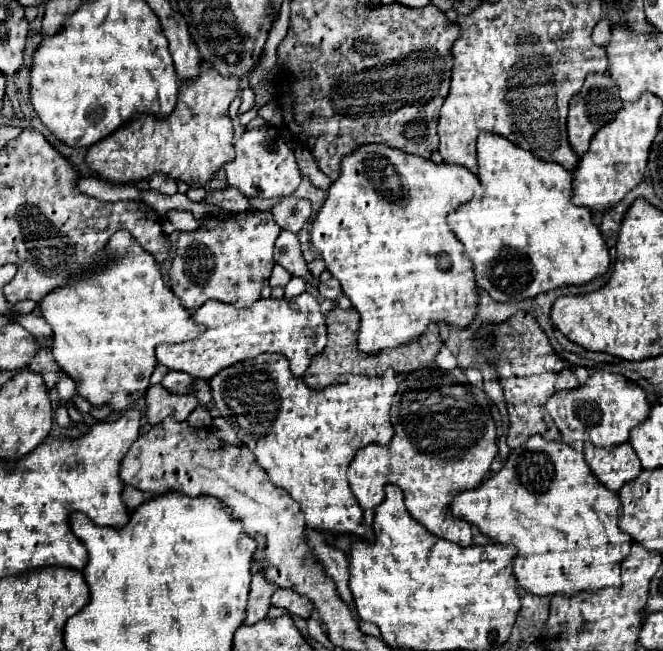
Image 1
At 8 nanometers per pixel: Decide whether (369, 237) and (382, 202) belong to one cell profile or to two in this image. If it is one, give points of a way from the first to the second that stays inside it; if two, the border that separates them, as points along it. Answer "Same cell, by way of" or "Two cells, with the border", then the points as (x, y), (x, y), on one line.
Same cell, by way of (375, 238), (387, 217)

